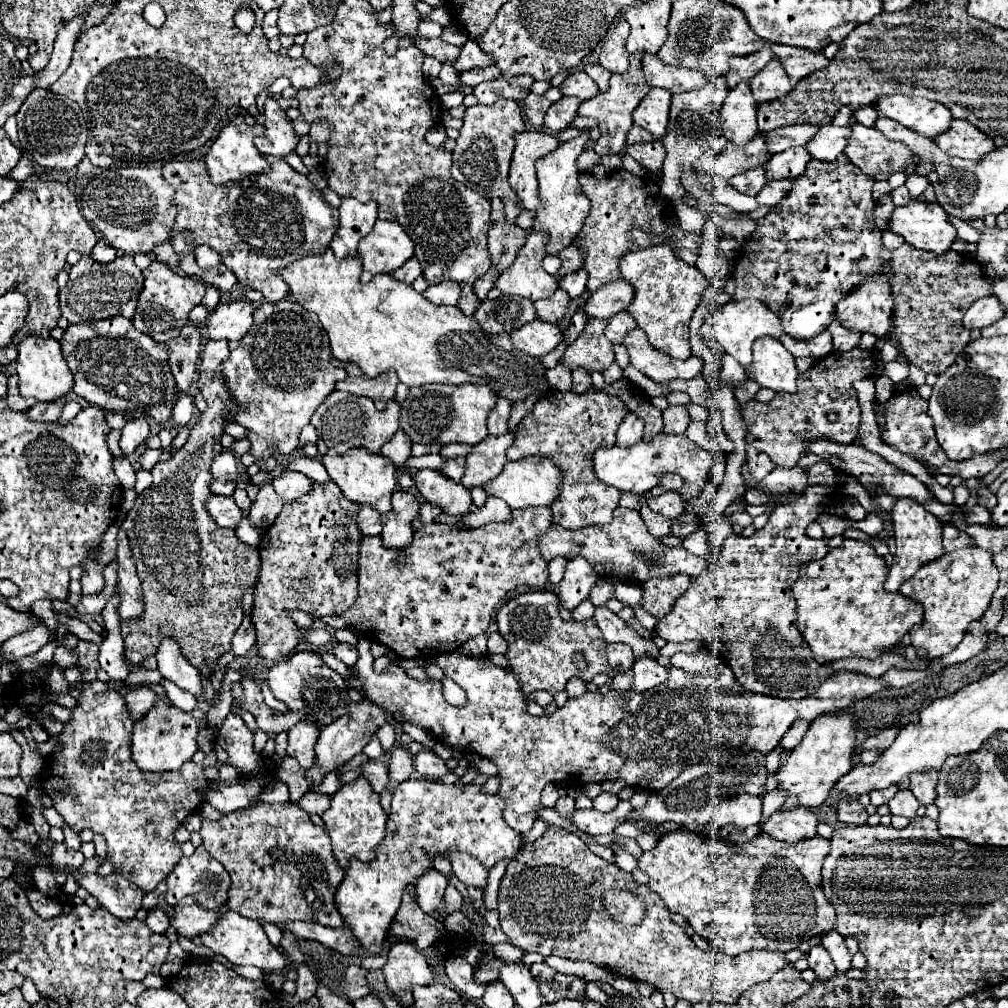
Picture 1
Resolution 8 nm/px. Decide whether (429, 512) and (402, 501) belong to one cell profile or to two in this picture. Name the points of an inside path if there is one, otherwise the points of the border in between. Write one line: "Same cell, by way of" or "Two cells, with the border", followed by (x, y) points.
Two cells, with the border (414, 530), (414, 528), (412, 527), (412, 523), (413, 520), (415, 520), (415, 518), (419, 517), (419, 510), (421, 509), (421, 504)

